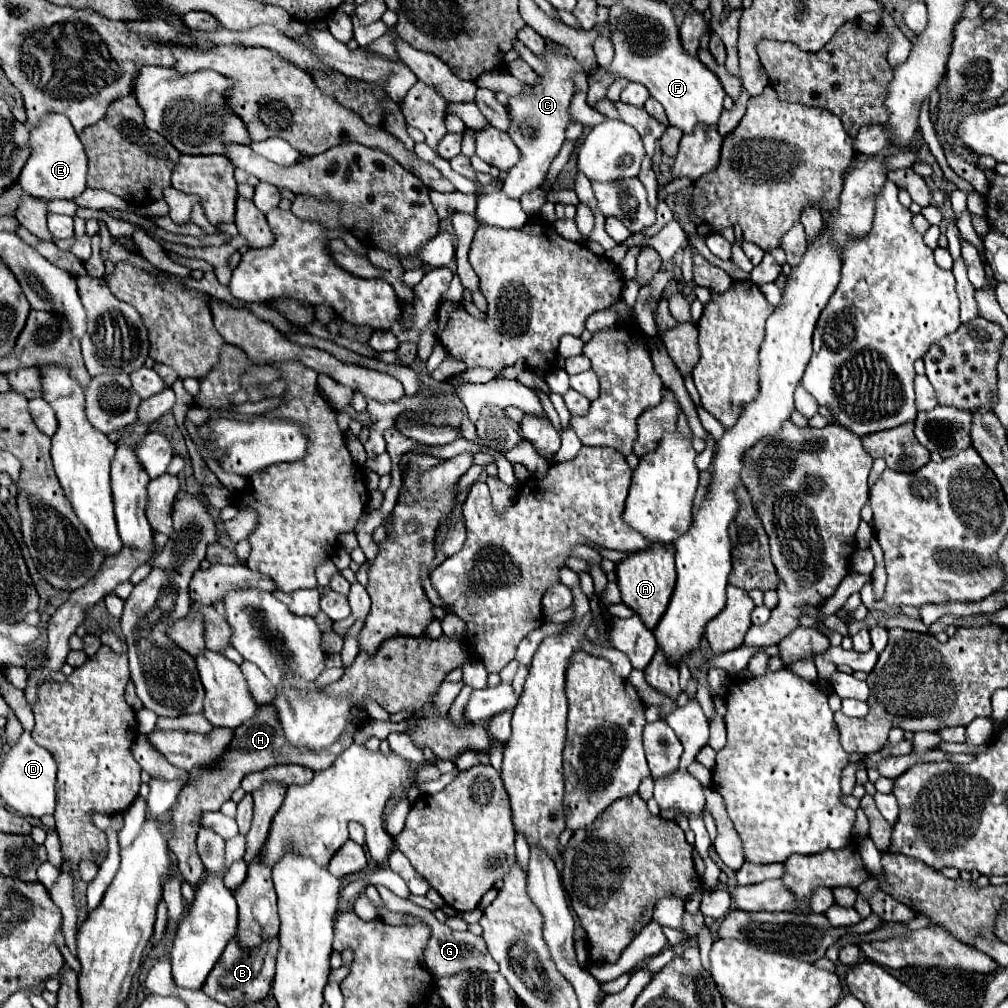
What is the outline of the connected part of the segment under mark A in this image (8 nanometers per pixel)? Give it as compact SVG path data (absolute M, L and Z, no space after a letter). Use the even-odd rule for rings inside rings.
M652 545L646 551L638 551L624 561L618 563L616 567L618 575L618 587L622 593L622 601L642 619L642 623L648 629L654 629L660 617L664 615L668 601L674 591L676 583L676 567L674 567L674 553L668 551L664 545Z

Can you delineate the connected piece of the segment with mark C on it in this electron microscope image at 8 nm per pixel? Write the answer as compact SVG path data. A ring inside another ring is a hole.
M546 43L540 59L546 63L546 71L538 75L540 81L536 85L524 85L524 97L510 97L506 105L512 119L506 133L510 133L510 139L520 149L518 163L508 171L502 183L502 191L508 197L522 197L522 193L528 193L530 189L542 185L550 163L554 161L566 139L566 127L572 121L568 113L572 95L576 91L572 75L582 73L582 67L564 45L558 45L556 49L556 43Z

